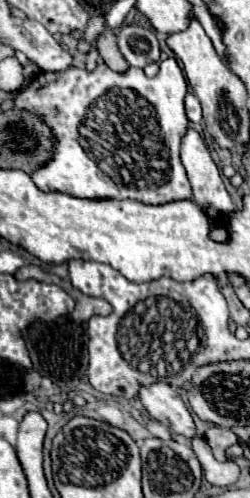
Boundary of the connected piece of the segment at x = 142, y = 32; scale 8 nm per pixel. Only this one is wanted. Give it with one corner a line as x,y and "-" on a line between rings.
123,24
117,34
117,46
123,58
137,68
159,62
159,42
155,34
137,24

